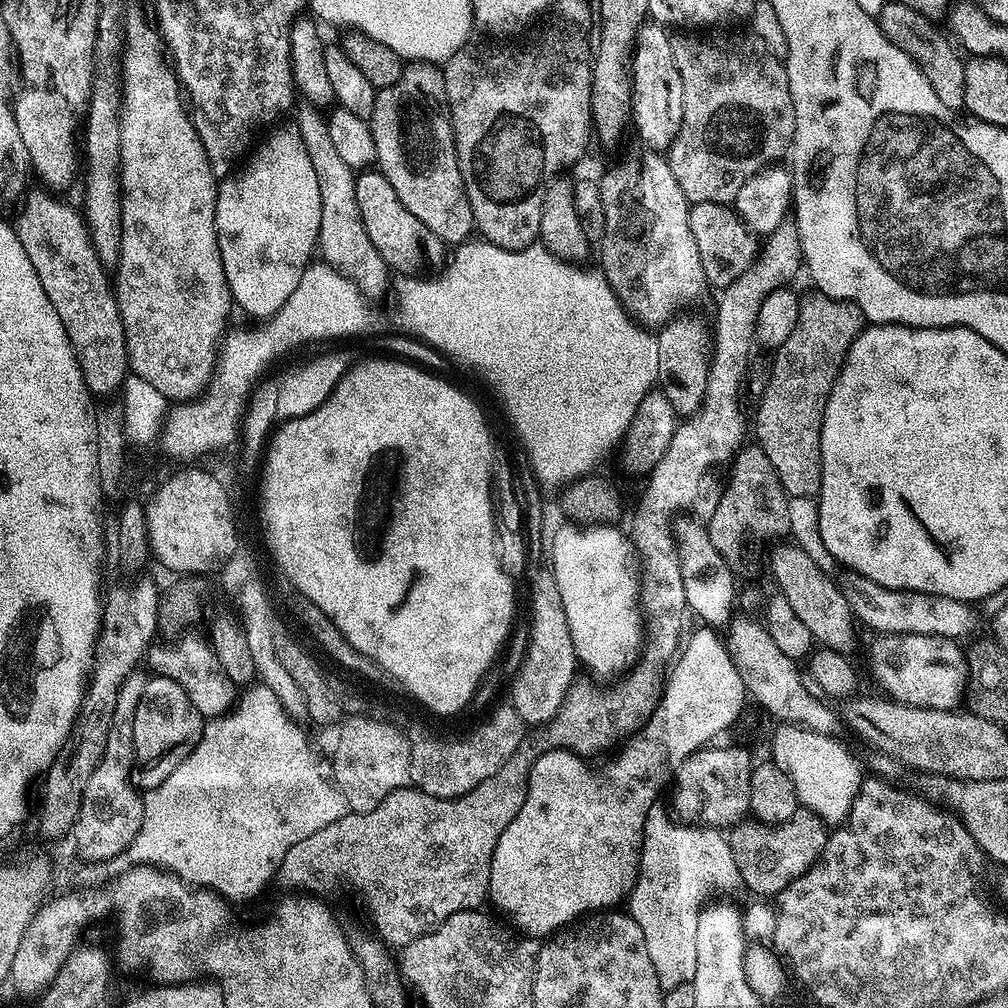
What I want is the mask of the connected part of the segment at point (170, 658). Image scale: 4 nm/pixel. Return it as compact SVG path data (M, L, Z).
M186 636L177 644L160 644L149 647L146 653L146 664L157 676L165 676L182 686L186 694L190 694L190 702L198 714L205 718L215 718L231 712L237 703L238 685L226 678L226 670L222 670L222 662L218 662L218 654L210 647L207 639L202 640L198 636Z

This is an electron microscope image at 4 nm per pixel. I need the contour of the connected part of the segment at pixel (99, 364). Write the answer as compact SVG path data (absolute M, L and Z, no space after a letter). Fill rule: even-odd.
M31 191L26 198L28 202L21 212L20 221L14 224L16 236L22 242L22 250L26 250L26 258L34 266L34 274L38 274L38 282L42 282L42 290L46 290L46 298L58 310L58 318L62 318L62 326L66 330L66 338L70 338L70 346L78 358L78 366L82 370L82 378L88 391L97 397L104 396L114 388L119 389L130 375L128 367L128 351L126 350L126 334L122 326L120 311L116 305L116 293L101 264L96 251L92 248L92 240L88 237L88 225L84 217L68 204L62 204L51 191Z

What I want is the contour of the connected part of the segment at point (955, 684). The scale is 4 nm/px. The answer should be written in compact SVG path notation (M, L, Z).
M880 634L872 644L872 670L891 699L915 708L956 710L969 687L968 658L955 640L926 634Z

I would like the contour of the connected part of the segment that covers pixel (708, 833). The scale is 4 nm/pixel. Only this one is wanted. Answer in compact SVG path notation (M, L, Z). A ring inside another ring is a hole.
M656 803L648 810L644 826L644 843L640 845L640 873L636 885L626 900L627 911L642 929L642 938L646 938L646 950L650 953L650 962L654 962L654 974L658 974L661 988L667 990L674 986L690 984L696 969L696 935L698 920L711 896L719 892L732 892L741 887L738 866L734 862L728 836L719 828L693 826L670 820L667 807Z

